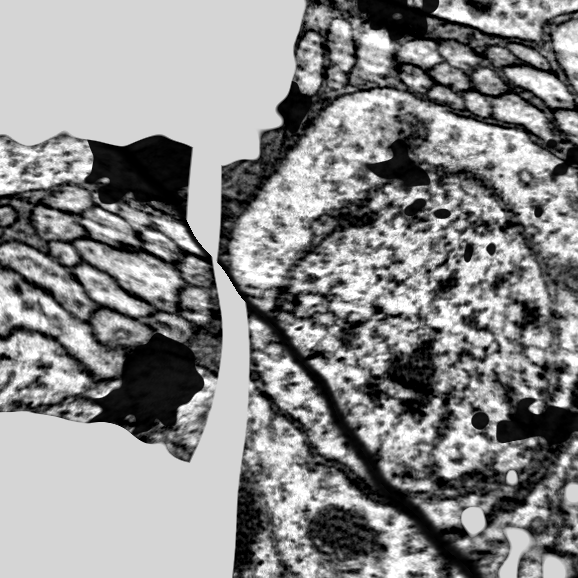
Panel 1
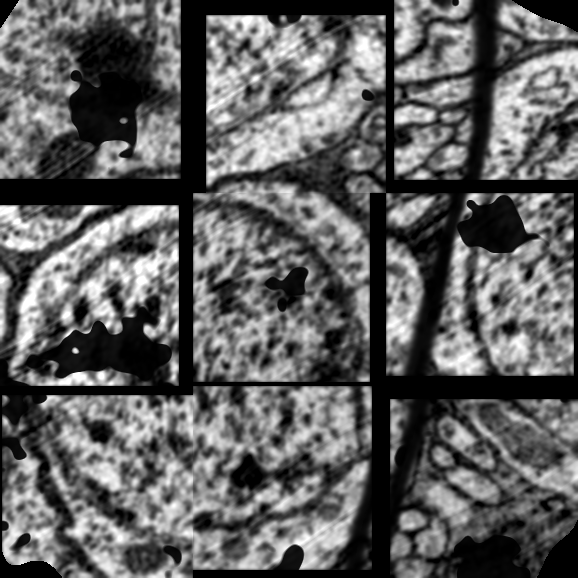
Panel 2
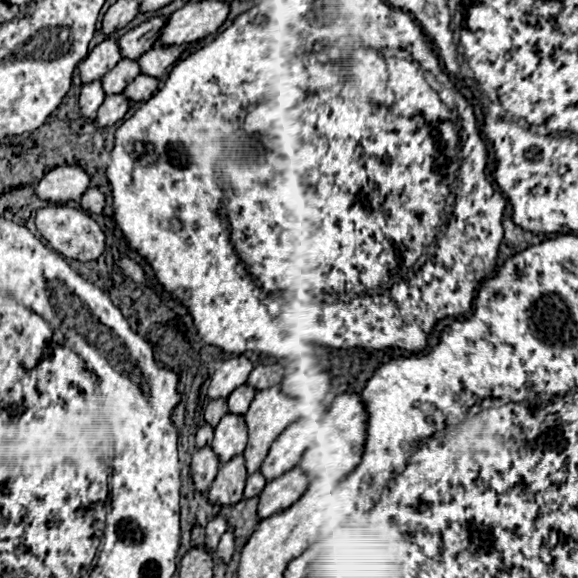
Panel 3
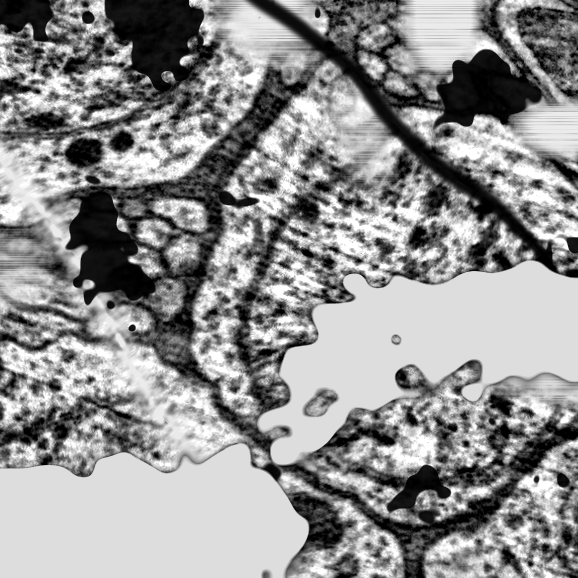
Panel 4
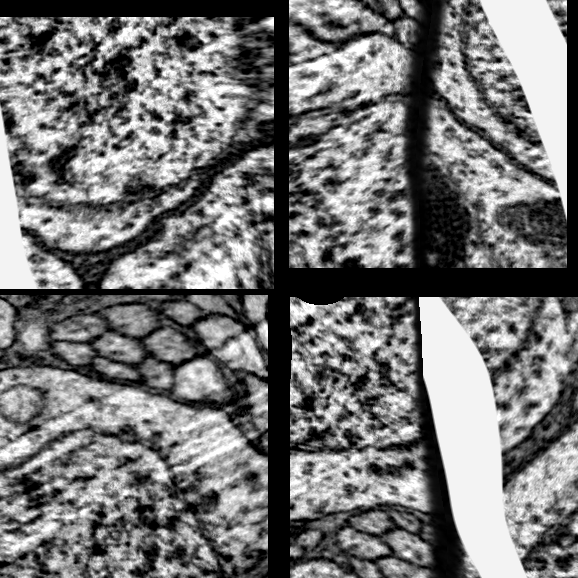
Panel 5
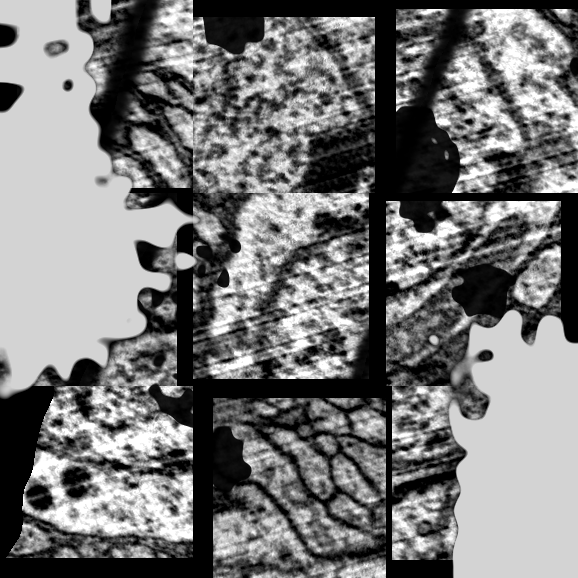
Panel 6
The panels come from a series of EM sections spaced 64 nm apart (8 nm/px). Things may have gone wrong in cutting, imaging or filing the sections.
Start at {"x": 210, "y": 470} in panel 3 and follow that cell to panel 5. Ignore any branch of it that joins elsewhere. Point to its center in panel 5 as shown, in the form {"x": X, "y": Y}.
{"x": 376, "y": 523}

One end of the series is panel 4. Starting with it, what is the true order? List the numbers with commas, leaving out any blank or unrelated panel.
4, 5, 2, 1, 6, 3

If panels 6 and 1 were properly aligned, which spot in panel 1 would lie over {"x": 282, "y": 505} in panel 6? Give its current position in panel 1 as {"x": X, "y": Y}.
{"x": 51, "y": 343}

